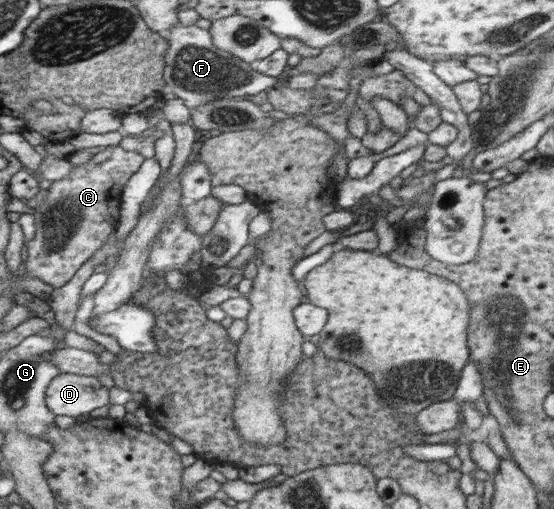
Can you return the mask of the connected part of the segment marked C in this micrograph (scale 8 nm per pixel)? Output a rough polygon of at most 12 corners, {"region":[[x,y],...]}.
{"region":[[108,146],[46,184],[27,268],[65,286],[115,231],[145,160]]}

